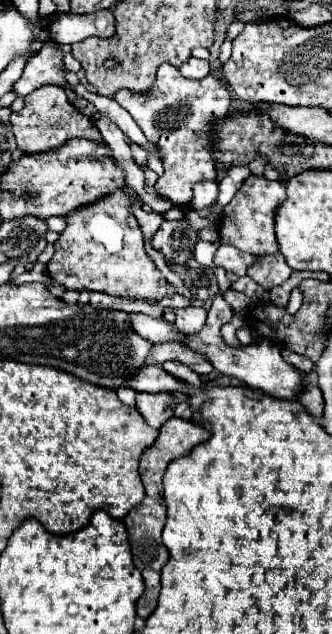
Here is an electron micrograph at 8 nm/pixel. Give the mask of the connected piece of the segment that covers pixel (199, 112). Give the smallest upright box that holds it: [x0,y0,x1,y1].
[116,63,232,206]

